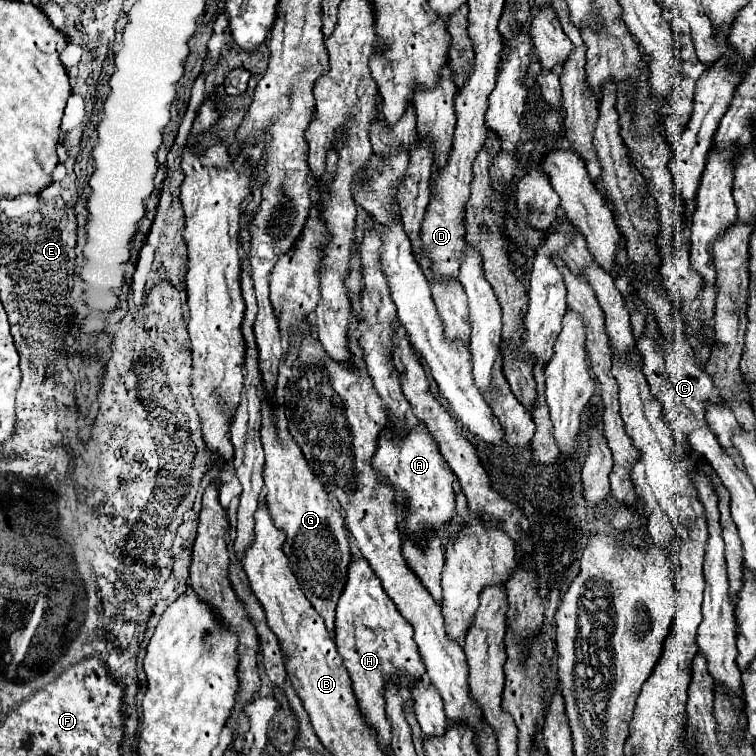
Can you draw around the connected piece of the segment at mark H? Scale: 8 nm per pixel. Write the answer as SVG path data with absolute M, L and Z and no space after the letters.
M351 555L347 583L337 603L337 619L335 619L335 639L339 655L345 661L345 667L353 679L353 689L359 699L359 709L365 713L369 725L375 727L379 743L385 753L391 755L389 737L391 727L385 717L385 699L383 689L389 679L397 679L397 671L405 671L411 679L419 679L425 673L423 661L417 651L417 643L413 639L413 625L397 611L391 603L389 595L385 595L381 581L375 571L369 567L369 561L361 555Z

